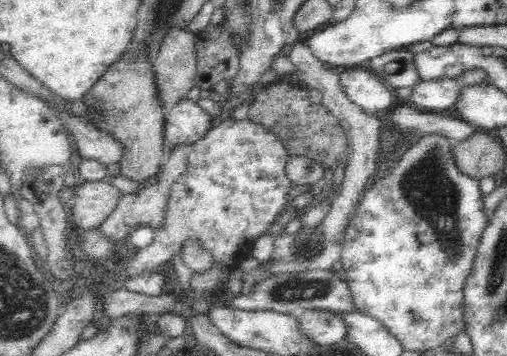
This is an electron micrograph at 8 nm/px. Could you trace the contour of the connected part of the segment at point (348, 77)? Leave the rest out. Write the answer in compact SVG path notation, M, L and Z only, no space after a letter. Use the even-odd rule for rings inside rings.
M363 65L339 69L339 74L339 88L343 94L367 115L383 113L396 104L394 91Z

